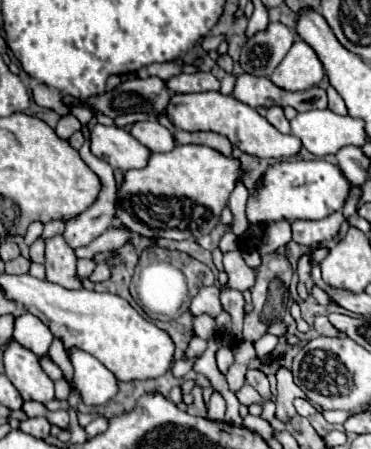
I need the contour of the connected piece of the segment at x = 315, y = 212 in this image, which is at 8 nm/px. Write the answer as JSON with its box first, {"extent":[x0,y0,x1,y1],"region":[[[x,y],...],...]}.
{"extent":[246,160,350,246],"region":[[[282,160],[268,166],[262,186],[248,198],[246,216],[250,222],[246,246],[256,246],[266,224],[274,220],[322,220],[344,208],[350,196],[350,182],[336,164],[326,160]]]}

